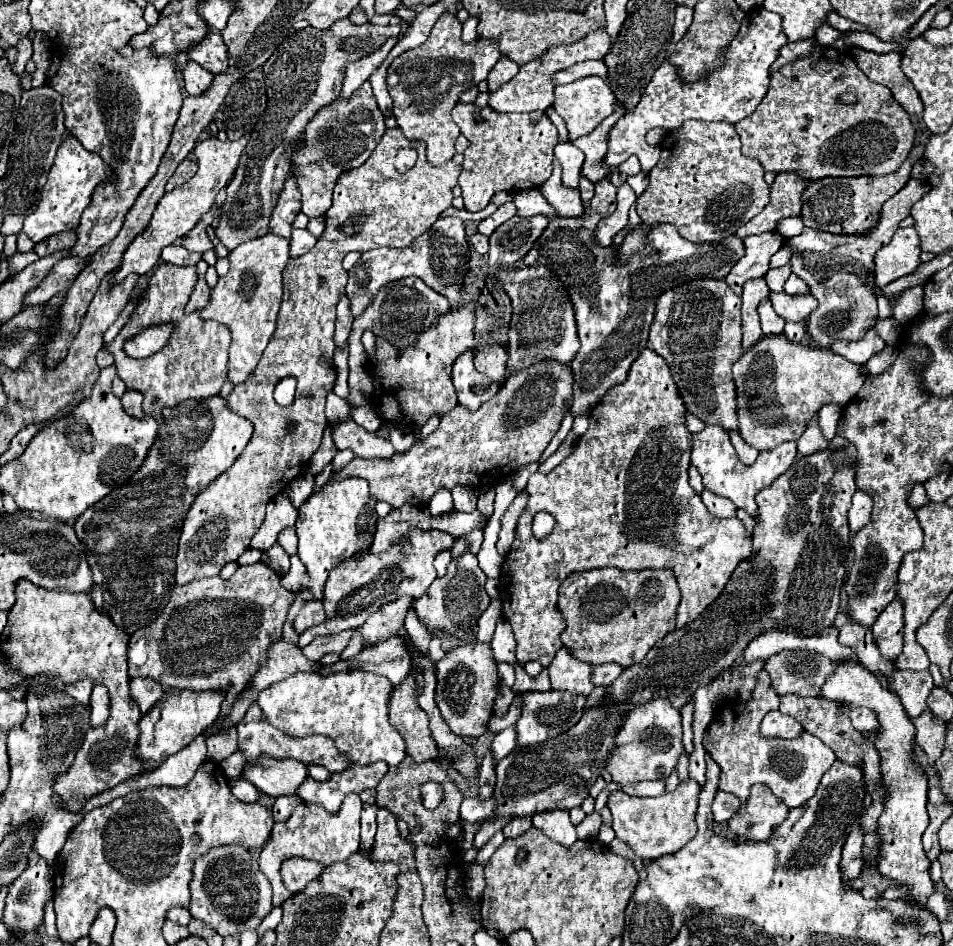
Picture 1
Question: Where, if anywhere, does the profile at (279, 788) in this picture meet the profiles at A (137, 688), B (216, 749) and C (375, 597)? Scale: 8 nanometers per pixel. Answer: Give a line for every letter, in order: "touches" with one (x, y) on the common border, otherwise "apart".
A: apart
B: apart
C: apart

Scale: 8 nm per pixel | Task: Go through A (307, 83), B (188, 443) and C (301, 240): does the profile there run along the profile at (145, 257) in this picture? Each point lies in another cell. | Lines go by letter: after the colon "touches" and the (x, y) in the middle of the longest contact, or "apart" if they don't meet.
A: touches (238, 163)
B: apart
C: apart

